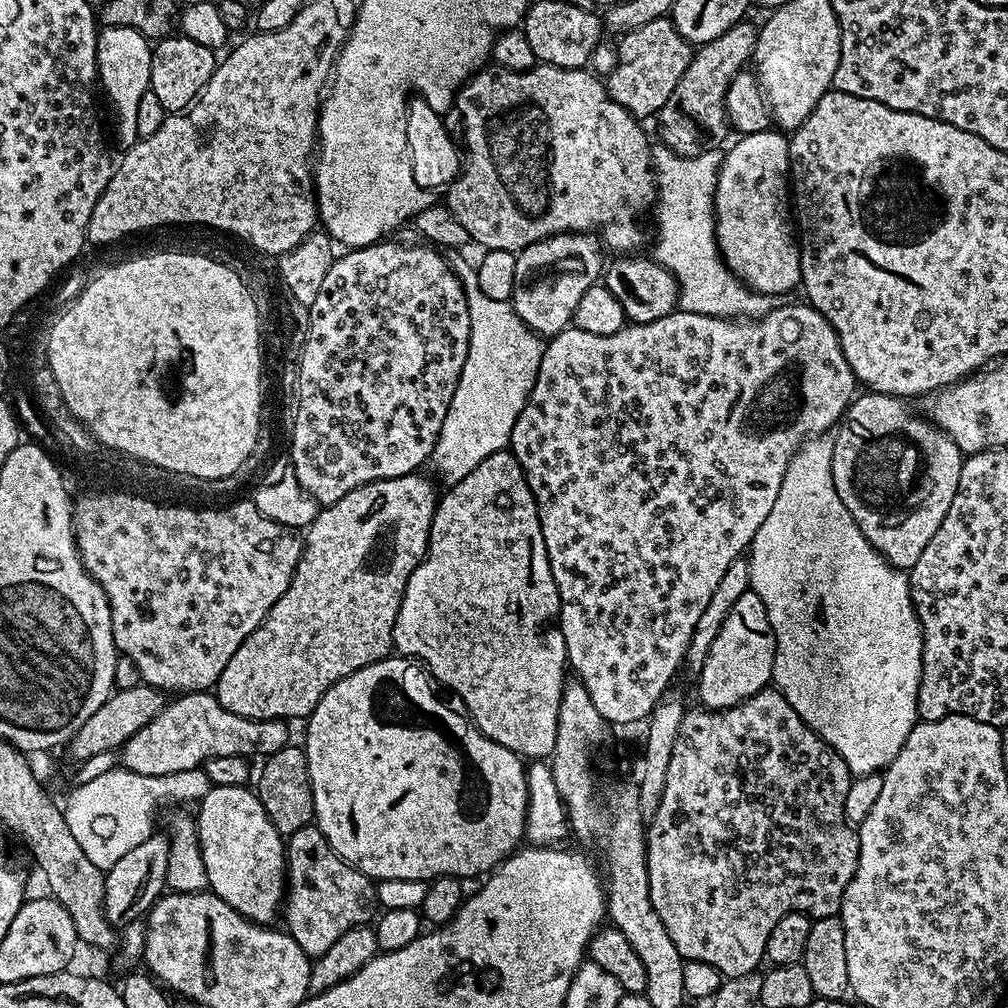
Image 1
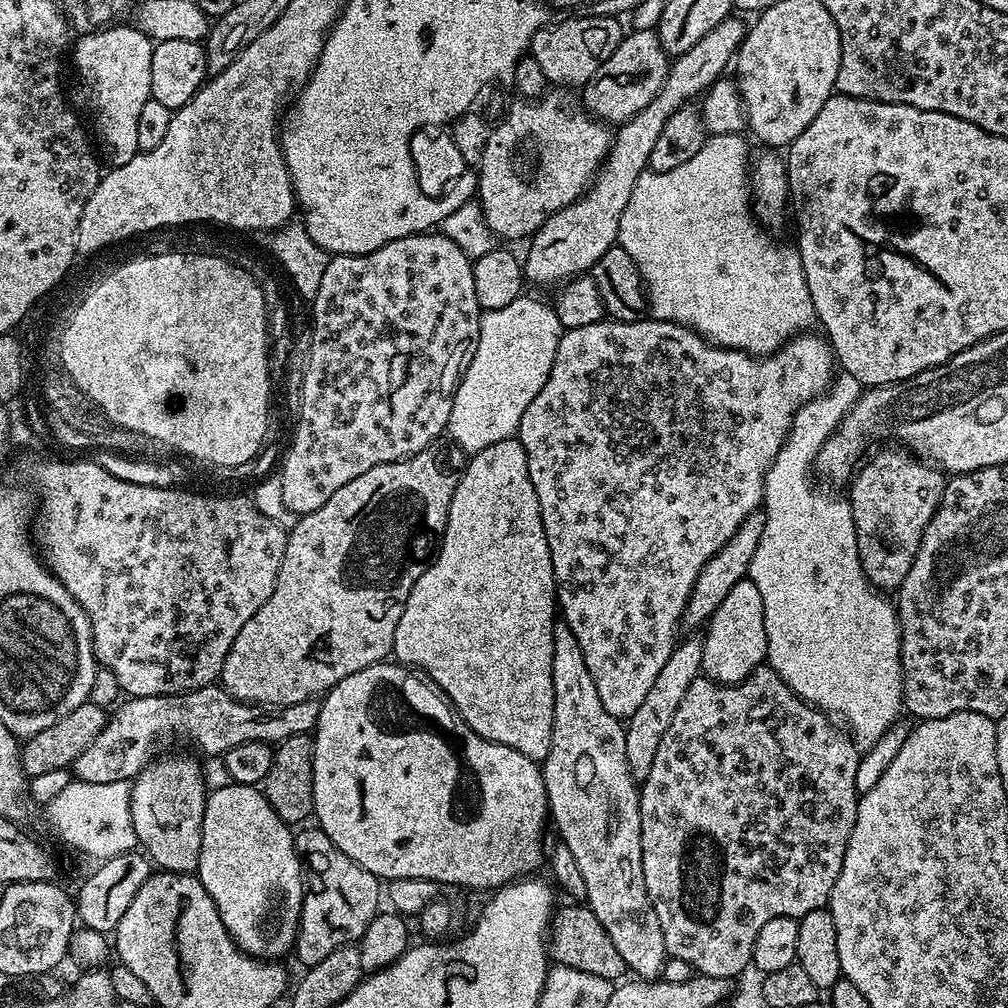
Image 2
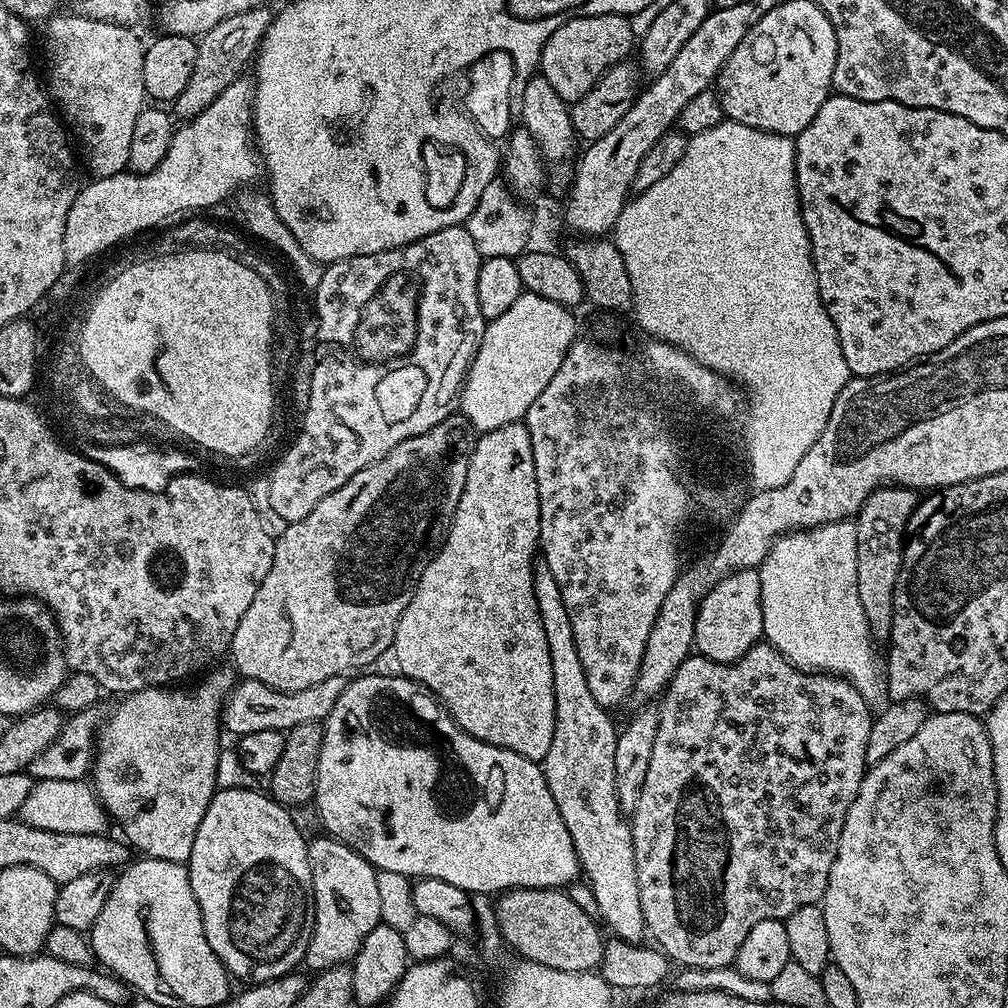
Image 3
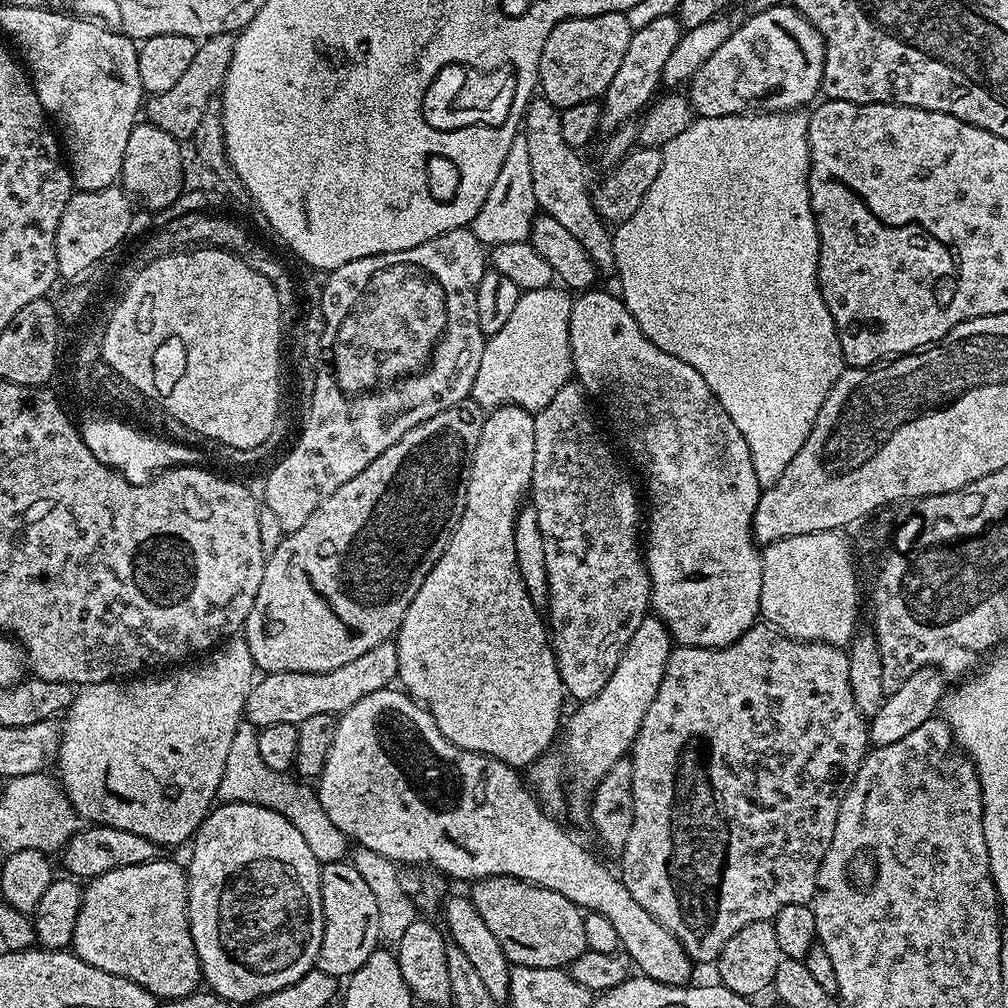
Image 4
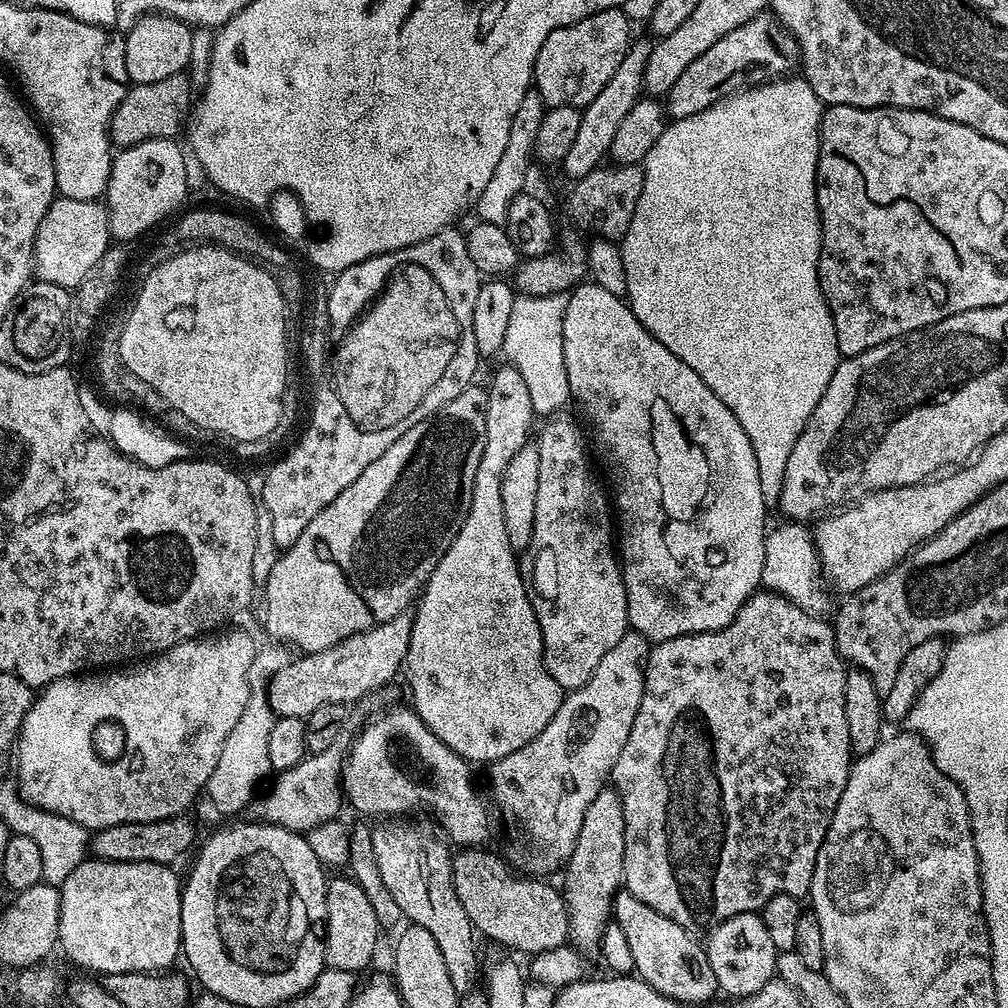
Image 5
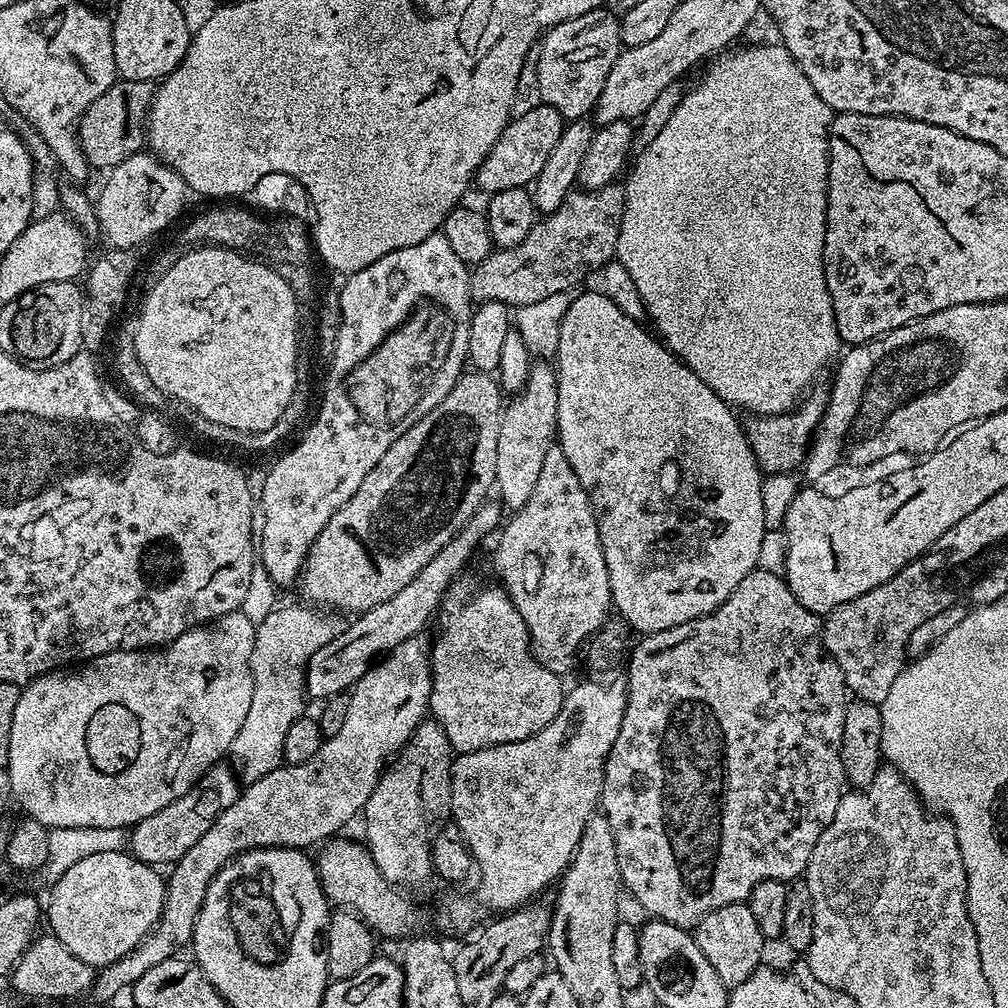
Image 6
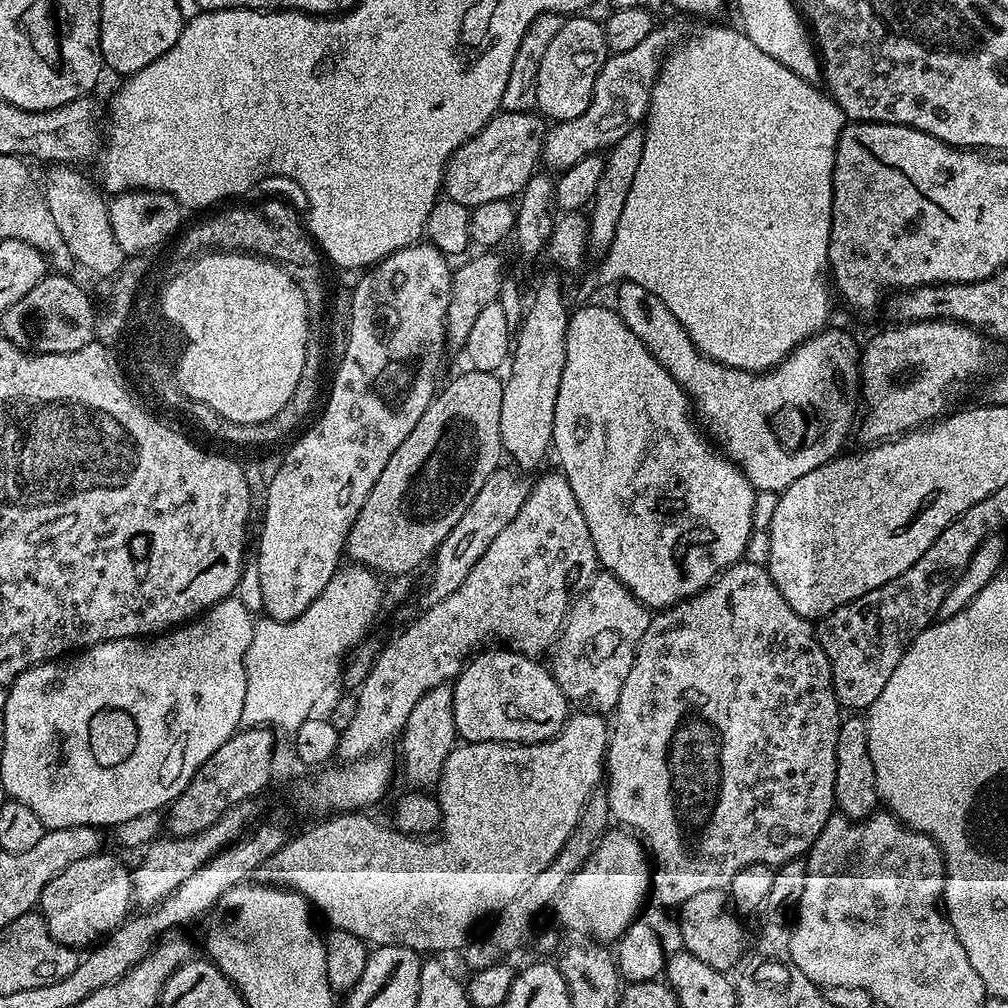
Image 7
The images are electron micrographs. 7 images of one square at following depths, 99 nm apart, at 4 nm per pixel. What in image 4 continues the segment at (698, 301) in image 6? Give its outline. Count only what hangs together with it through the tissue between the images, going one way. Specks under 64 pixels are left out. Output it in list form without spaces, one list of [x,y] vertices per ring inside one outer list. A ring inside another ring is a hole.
[[[804,110],[767,111],[753,111],[751,114],[718,118],[701,116],[693,119],[692,124],[686,126],[682,134],[678,134],[678,138],[670,138],[670,142],[664,145],[662,170],[658,170],[658,178],[654,178],[650,190],[646,190],[646,198],[642,198],[642,206],[634,210],[629,220],[624,220],[614,228],[616,272],[618,277],[620,276],[621,290],[619,291],[622,293],[624,305],[638,322],[642,334],[650,338],[650,342],[654,342],[658,350],[666,350],[666,354],[686,362],[686,366],[694,366],[694,370],[702,374],[702,382],[710,386],[714,398],[722,406],[722,410],[730,414],[734,426],[742,430],[742,438],[746,438],[746,446],[750,446],[754,470],[762,486],[778,482],[778,478],[782,478],[782,470],[786,470],[786,466],[794,462],[794,454],[802,450],[814,426],[814,418],[818,418],[818,410],[822,410],[822,402],[826,402],[826,394],[830,394],[834,382],[838,382],[838,378],[846,367],[842,346],[838,342],[838,330],[822,298],[818,278],[820,239],[816,229],[816,219],[810,206],[808,189],[809,113]]]

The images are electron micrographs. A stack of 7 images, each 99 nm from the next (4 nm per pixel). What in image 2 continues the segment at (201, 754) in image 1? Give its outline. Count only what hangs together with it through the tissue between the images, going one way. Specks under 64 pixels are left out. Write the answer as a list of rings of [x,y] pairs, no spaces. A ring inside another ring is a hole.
[[[207,684],[204,688],[179,696],[134,696],[115,705],[116,713],[109,715],[104,721],[102,730],[82,750],[70,765],[75,779],[82,782],[128,782],[137,776],[147,764],[152,763],[157,755],[156,743],[174,743],[176,736],[180,740],[189,740],[205,757],[218,756],[228,752],[234,746],[242,746],[242,742],[262,742],[273,746],[291,736],[303,736],[311,733],[316,727],[316,719],[320,713],[319,703],[315,699],[291,704],[289,708],[281,708],[275,714],[268,714],[265,720],[256,720],[257,705],[247,700],[235,700],[222,686]]]

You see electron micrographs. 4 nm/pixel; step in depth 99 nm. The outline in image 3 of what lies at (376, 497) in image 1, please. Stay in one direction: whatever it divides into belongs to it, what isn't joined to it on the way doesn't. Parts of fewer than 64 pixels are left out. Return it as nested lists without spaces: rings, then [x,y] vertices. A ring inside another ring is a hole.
[[[453,414],[446,417],[438,426],[426,430],[426,434],[418,434],[414,438],[406,438],[390,454],[386,454],[378,462],[358,470],[346,486],[334,490],[334,494],[326,494],[306,518],[289,524],[288,528],[276,537],[274,546],[274,562],[270,566],[270,574],[262,578],[262,586],[258,586],[258,594],[254,594],[254,602],[250,602],[250,610],[242,614],[242,622],[238,622],[238,630],[234,630],[232,647],[230,649],[231,667],[241,677],[257,680],[279,692],[297,692],[306,690],[310,686],[318,686],[318,682],[326,682],[326,678],[344,676],[348,672],[355,673],[364,670],[367,664],[372,664],[384,651],[392,648],[396,637],[396,627],[406,610],[410,606],[410,598],[416,593],[420,575],[430,566],[430,562],[443,546],[448,531],[452,525],[454,514],[458,510],[458,498],[462,498],[462,490],[466,486],[466,470],[470,466],[470,454],[474,450],[478,433],[462,414]]]

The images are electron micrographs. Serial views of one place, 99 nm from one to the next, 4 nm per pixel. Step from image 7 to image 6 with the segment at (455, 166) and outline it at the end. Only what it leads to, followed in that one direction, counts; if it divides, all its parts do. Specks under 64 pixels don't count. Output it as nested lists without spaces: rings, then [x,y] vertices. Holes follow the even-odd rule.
[[[541,103],[534,110],[521,112],[515,118],[508,121],[502,130],[498,142],[492,147],[490,154],[482,162],[482,166],[476,172],[475,187],[481,188],[484,194],[510,190],[511,188],[528,188],[535,181],[547,158],[554,151],[558,140],[562,138],[566,121],[554,106]]]

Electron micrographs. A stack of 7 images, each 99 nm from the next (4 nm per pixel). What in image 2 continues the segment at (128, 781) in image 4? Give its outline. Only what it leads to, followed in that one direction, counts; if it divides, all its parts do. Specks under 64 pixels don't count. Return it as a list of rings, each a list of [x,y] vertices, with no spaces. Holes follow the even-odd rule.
[[[164,756],[153,759],[130,784],[130,818],[134,822],[134,834],[139,847],[146,853],[148,860],[157,869],[166,872],[196,872],[200,861],[202,846],[202,818],[208,801],[204,786],[201,761],[191,760],[188,756]]]

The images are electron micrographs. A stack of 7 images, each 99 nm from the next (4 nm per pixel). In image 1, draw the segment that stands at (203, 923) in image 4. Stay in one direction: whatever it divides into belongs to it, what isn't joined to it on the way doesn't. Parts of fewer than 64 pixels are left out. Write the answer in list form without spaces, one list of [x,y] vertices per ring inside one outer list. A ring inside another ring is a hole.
[[[239,784],[238,786],[213,786],[204,799],[199,801],[200,813],[195,813],[194,819],[202,862],[206,862],[206,878],[208,888],[226,902],[238,914],[252,920],[255,924],[271,925],[272,920],[281,915],[282,905],[286,899],[286,840],[280,831],[270,822],[266,810],[262,810],[262,802],[256,797],[251,787]]]

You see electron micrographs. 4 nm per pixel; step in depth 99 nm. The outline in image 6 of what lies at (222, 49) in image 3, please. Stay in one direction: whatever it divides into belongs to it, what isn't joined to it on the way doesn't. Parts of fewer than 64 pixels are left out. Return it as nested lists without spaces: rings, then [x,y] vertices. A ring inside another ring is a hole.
[[[121,80],[102,94],[84,111],[78,125],[80,148],[93,169],[117,168],[126,158],[135,156],[146,144],[148,111],[152,105],[154,84],[151,80]]]

